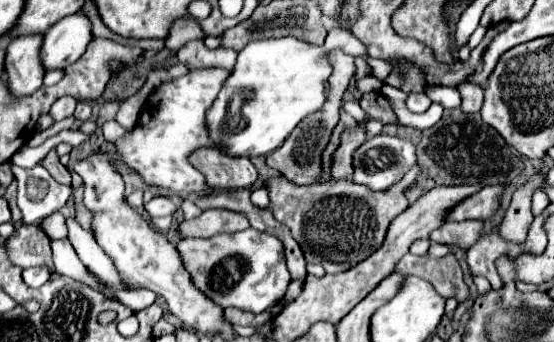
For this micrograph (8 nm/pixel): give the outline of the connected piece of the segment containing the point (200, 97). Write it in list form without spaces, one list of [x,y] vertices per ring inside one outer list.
[[[197,69],[153,91],[143,105],[135,129],[125,139],[117,141],[119,159],[127,167],[135,169],[149,185],[191,193],[207,189],[203,175],[189,165],[187,155],[197,147],[213,147],[211,139],[207,137],[205,111],[215,101],[227,73],[229,71],[225,69]]]

